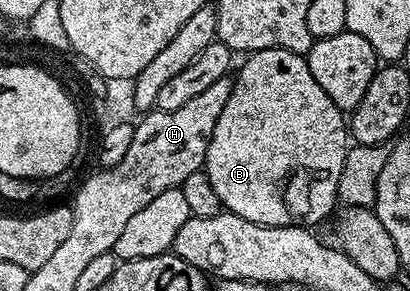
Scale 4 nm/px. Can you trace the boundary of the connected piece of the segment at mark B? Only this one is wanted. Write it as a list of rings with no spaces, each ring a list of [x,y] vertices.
[[[259,49],[242,61],[245,62],[241,70],[233,77],[231,99],[227,99],[209,140],[203,172],[228,212],[271,227],[317,227],[329,212],[334,212],[333,204],[339,201],[339,175],[343,175],[343,159],[347,159],[351,148],[346,114],[315,83],[315,75],[311,75],[309,62],[302,54],[286,49]]]

